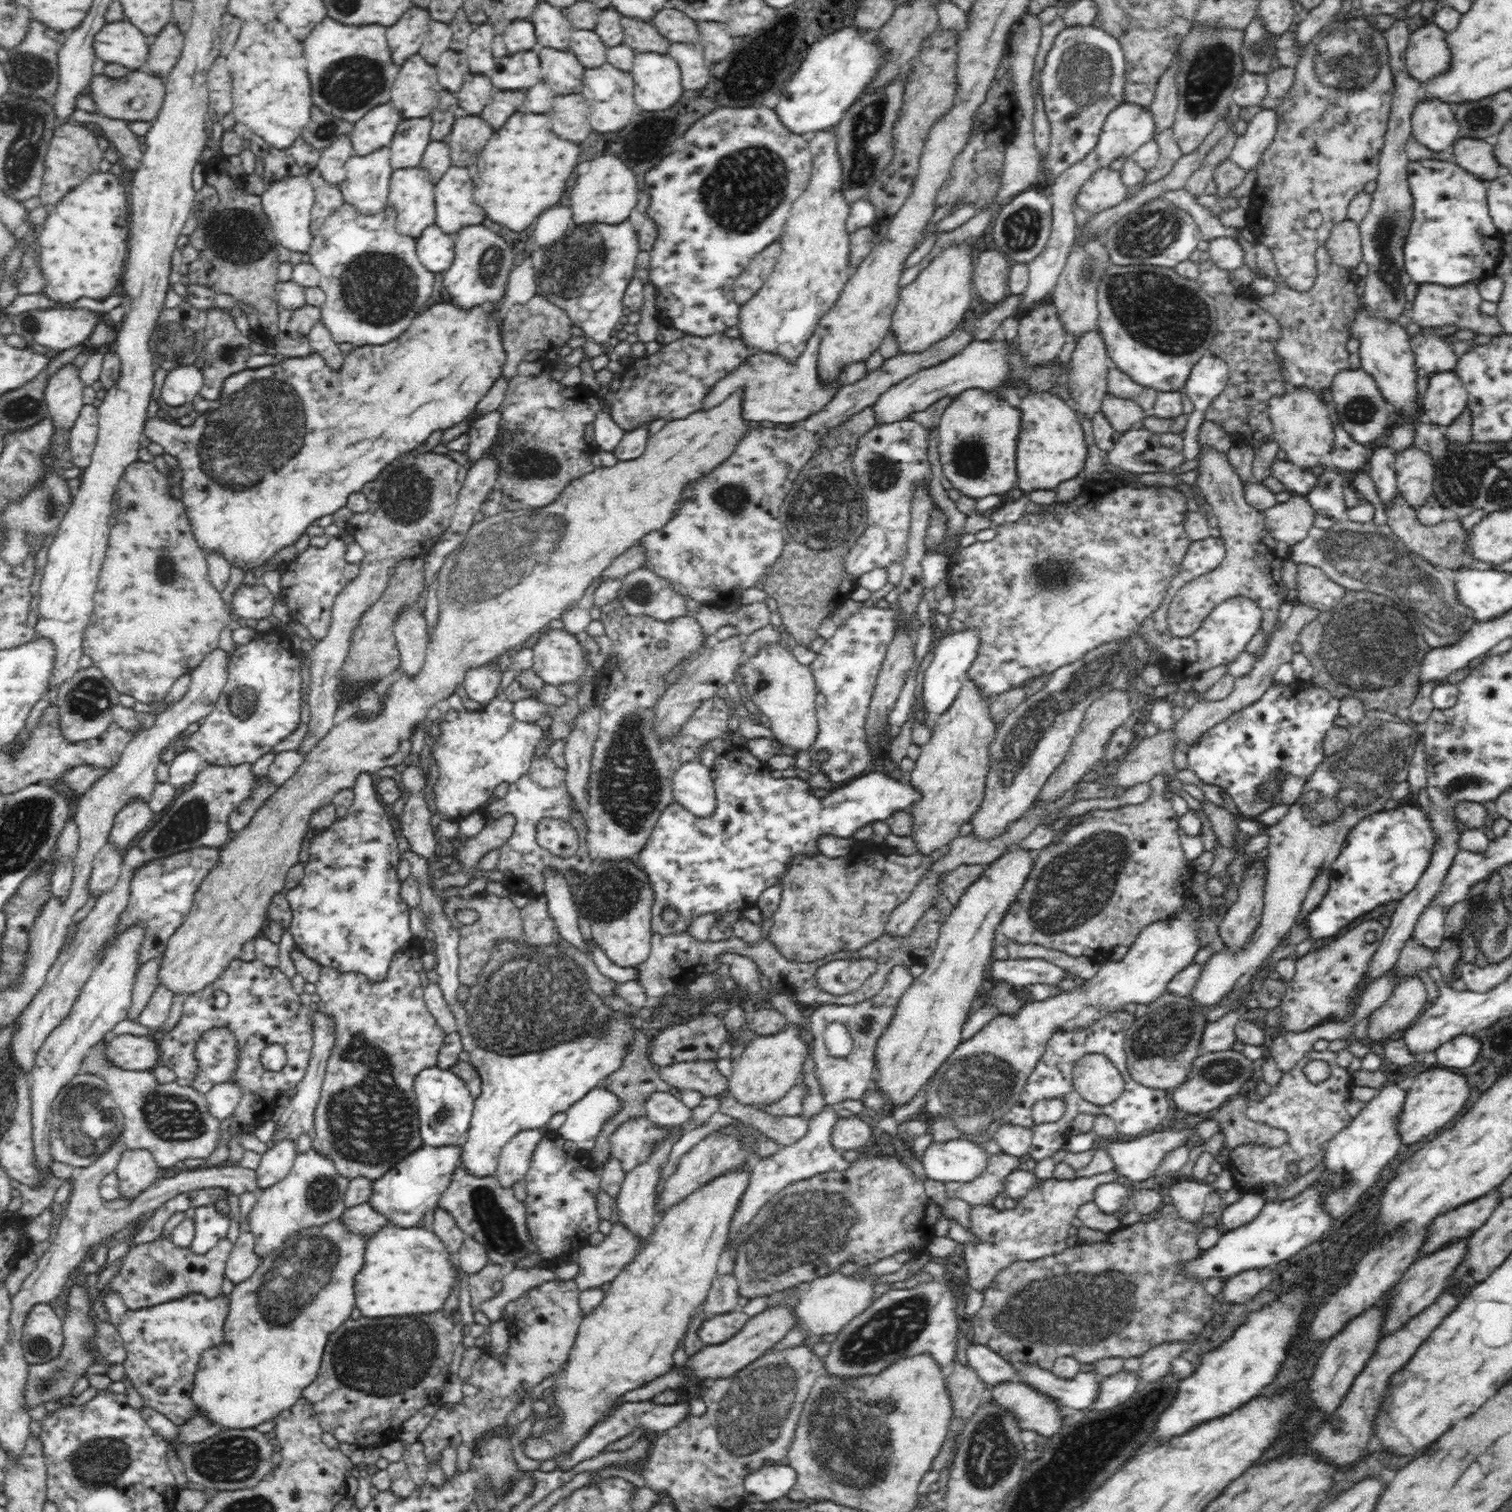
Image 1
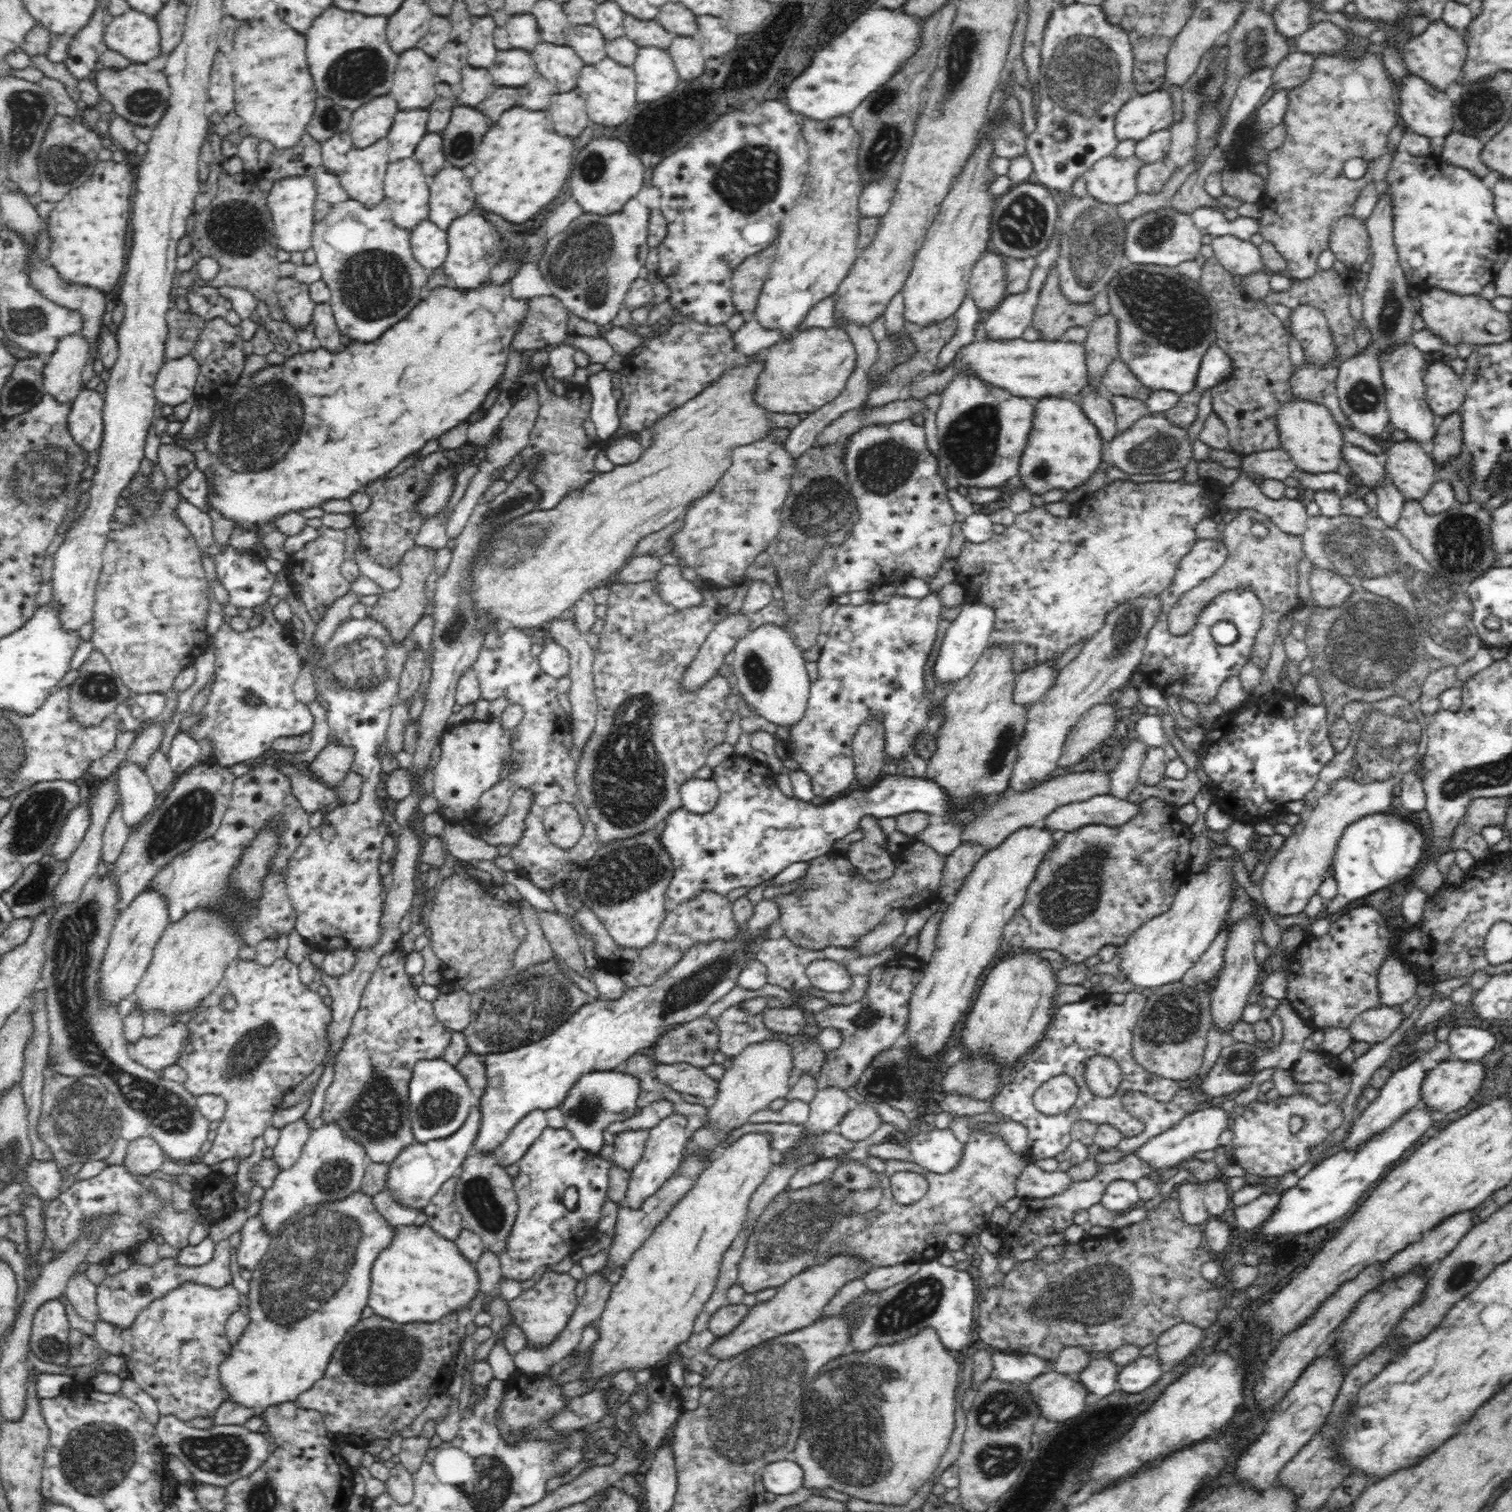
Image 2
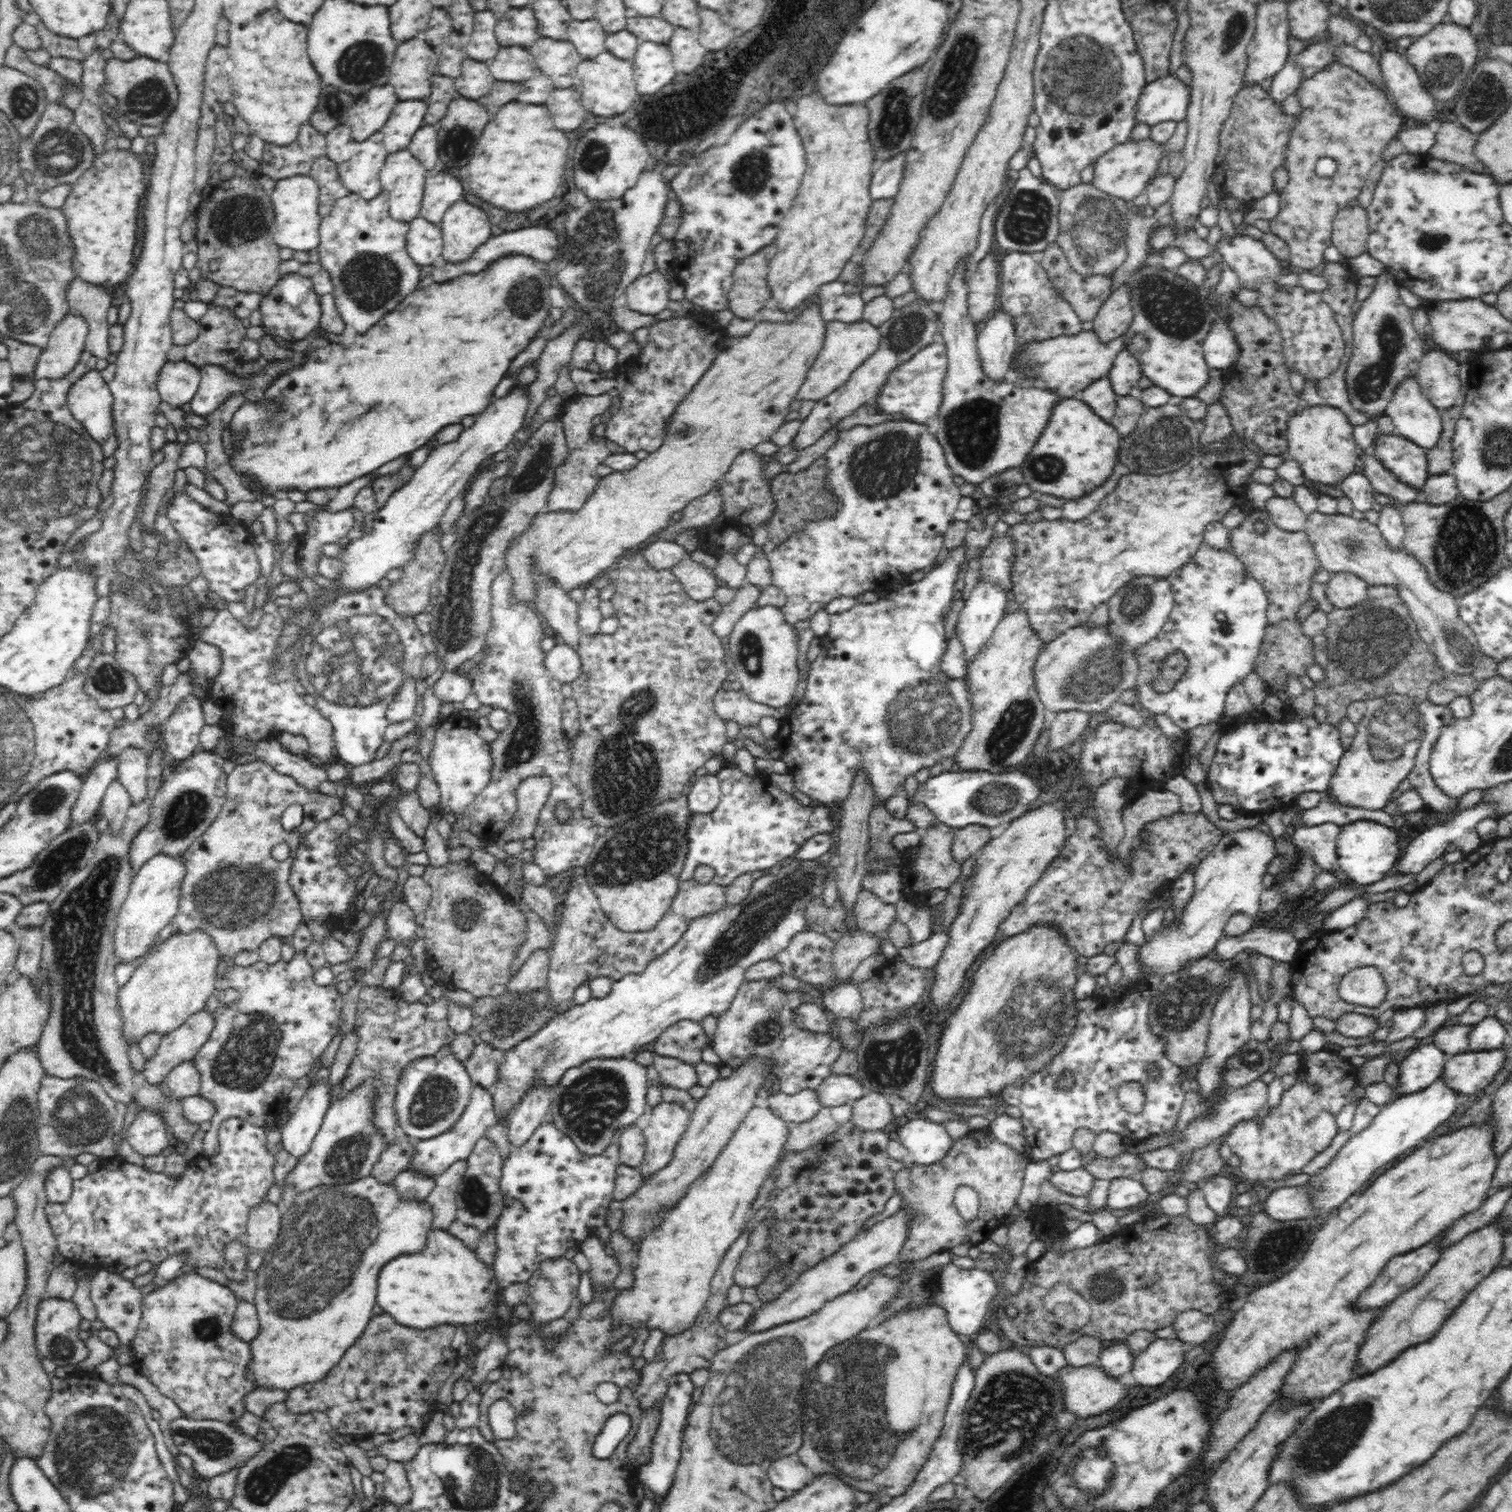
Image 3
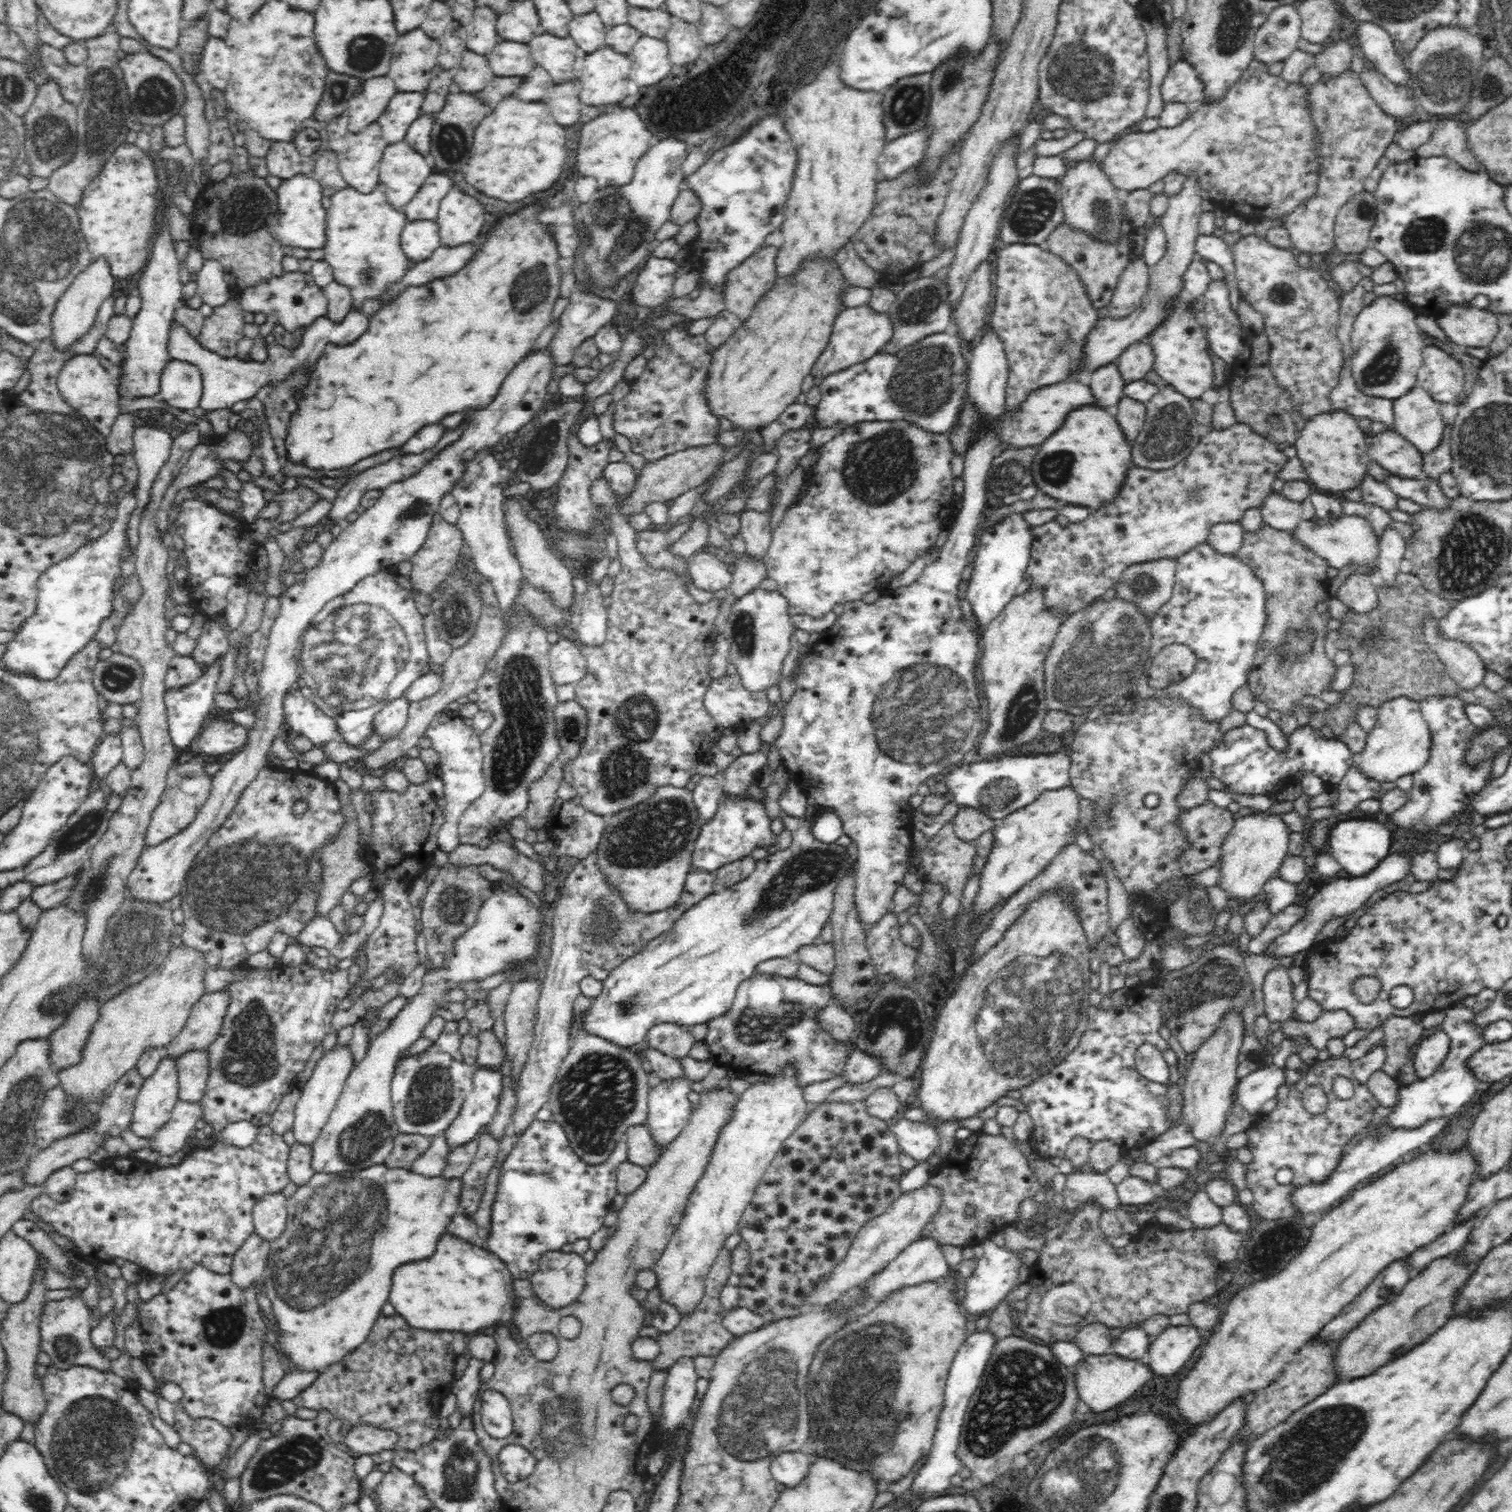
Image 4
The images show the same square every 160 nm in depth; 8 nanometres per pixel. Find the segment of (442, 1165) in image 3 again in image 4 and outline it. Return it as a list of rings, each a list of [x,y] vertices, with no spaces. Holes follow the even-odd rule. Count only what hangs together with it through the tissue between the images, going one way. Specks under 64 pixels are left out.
[[[479,1067],[474,1071],[472,1089],[467,1094],[458,1116],[442,1135],[451,1152],[454,1152],[454,1150],[456,1150],[455,1148],[463,1144],[472,1142],[481,1134],[481,1128],[486,1127],[489,1122],[492,1122],[498,1108],[502,1089],[504,1088],[504,1082],[502,1082],[503,1077],[504,1075],[499,1069]]]

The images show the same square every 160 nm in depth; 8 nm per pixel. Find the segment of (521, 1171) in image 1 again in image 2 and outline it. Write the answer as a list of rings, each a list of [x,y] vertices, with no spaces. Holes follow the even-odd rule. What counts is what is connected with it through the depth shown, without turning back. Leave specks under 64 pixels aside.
[[[530,1111],[512,1128],[506,1140],[495,1150],[499,1166],[507,1169],[511,1165],[518,1164],[546,1127],[544,1111]]]

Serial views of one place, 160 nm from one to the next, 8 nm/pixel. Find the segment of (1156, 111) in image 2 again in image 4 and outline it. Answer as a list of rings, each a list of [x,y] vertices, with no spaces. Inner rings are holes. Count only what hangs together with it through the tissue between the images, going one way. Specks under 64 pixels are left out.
[[[1185,58],[1170,68],[1160,86],[1160,97],[1164,106],[1168,103],[1196,102],[1196,100],[1202,100],[1204,93],[1205,85],[1200,75]]]

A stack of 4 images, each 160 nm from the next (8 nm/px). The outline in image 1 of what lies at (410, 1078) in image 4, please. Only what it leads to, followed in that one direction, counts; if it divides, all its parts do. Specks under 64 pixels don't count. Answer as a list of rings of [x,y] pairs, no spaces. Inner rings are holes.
[[[426,1067],[416,1075],[414,1090],[423,1146],[441,1147],[462,1143],[471,1125],[475,1099],[466,1083],[448,1069]]]

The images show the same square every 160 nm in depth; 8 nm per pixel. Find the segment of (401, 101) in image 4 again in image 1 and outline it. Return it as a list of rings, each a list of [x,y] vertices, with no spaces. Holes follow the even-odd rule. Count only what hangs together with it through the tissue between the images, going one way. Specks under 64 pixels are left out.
[[[431,117],[403,119],[389,144],[393,170],[420,167],[421,160],[431,141]]]

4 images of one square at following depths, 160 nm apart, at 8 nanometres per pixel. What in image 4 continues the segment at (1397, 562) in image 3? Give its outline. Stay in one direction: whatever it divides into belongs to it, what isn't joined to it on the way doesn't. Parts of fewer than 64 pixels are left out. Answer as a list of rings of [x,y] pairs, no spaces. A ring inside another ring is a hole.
[[[1342,515],[1334,519],[1322,519],[1316,516],[1310,520],[1302,519],[1292,534],[1300,544],[1310,548],[1320,558],[1326,559],[1332,568],[1340,570],[1344,566],[1353,566],[1355,570],[1358,566],[1362,566],[1367,569],[1368,574],[1377,570],[1380,540],[1371,524],[1361,516]],[[1431,613],[1424,614],[1421,630],[1426,645],[1442,659],[1447,674],[1454,678],[1460,689],[1470,690],[1483,685],[1487,668],[1481,656],[1467,642],[1447,638],[1440,630],[1439,620]]]

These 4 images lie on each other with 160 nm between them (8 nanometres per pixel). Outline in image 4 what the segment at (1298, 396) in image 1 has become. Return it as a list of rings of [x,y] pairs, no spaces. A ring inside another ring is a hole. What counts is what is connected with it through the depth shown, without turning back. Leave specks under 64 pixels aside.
[[[1331,410],[1306,422],[1294,446],[1297,458],[1309,475],[1308,479],[1318,488],[1333,494],[1352,490],[1364,481],[1371,461],[1367,454],[1368,438],[1369,436],[1360,430],[1356,417],[1342,410]]]

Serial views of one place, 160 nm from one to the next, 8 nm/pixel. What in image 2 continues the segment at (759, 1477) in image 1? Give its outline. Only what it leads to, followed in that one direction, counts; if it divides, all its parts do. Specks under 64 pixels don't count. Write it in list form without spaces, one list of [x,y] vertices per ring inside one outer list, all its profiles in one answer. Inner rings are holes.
[[[790,1457],[775,1460],[762,1467],[762,1485],[766,1493],[792,1494],[802,1486],[802,1468]]]

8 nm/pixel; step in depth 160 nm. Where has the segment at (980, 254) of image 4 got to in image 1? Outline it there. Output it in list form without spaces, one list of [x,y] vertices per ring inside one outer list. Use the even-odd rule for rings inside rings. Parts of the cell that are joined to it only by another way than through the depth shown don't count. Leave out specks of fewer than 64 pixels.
[[[963,391],[942,413],[937,427],[940,439],[937,448],[944,477],[953,488],[958,489],[961,496],[978,500],[991,494],[1002,496],[1016,486],[1018,479],[1016,470],[1017,441],[1021,433],[1021,410],[1012,408],[1004,399],[988,391]]]

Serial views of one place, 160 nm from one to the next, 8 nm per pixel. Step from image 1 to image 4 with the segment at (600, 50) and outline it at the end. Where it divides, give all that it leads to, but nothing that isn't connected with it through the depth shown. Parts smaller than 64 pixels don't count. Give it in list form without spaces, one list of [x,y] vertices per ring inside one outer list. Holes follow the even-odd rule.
[[[594,10],[588,14],[575,15],[569,22],[569,36],[586,54],[605,47],[607,27],[600,15]]]

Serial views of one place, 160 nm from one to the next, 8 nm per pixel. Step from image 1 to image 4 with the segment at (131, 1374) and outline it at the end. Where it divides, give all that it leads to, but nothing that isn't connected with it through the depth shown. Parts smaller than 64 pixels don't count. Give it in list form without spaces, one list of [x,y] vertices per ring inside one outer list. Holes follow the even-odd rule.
[[[196,1265],[192,1270],[189,1270],[181,1279],[179,1282],[174,1284],[173,1287],[171,1287],[166,1292],[162,1292],[160,1294],[157,1294],[156,1296],[153,1296],[152,1298],[142,1301],[141,1307],[139,1309],[139,1314],[137,1316],[137,1320],[139,1321],[139,1325],[141,1326],[141,1341],[144,1345],[144,1355],[141,1356],[144,1363],[147,1365],[148,1369],[150,1370],[150,1373],[152,1374],[152,1377],[158,1382],[160,1385],[163,1385],[165,1383],[176,1383],[182,1390],[183,1390],[183,1397],[179,1403],[180,1406],[182,1406],[183,1410],[192,1418],[194,1419],[200,1419],[205,1420],[207,1422],[213,1420],[217,1421],[218,1423],[222,1424],[223,1426],[230,1427],[235,1424],[239,1424],[240,1422],[244,1422],[244,1420],[256,1420],[258,1421],[262,1414],[265,1414],[265,1408],[269,1405],[269,1402],[271,1398],[268,1396],[268,1394],[265,1392],[265,1387],[263,1386],[263,1379],[262,1379],[262,1362],[266,1362],[266,1334],[271,1333],[270,1326],[266,1326],[266,1314],[262,1314],[262,1308],[265,1310],[268,1310],[269,1314],[269,1306],[266,1302],[266,1299],[262,1299],[262,1290],[266,1290],[265,1282],[262,1281],[262,1277],[258,1278],[256,1282],[251,1282],[250,1286],[246,1287],[246,1290],[242,1290],[241,1287],[233,1286],[232,1283],[232,1275],[230,1273],[228,1274],[216,1274],[213,1271],[208,1270],[205,1266],[202,1265]]]

